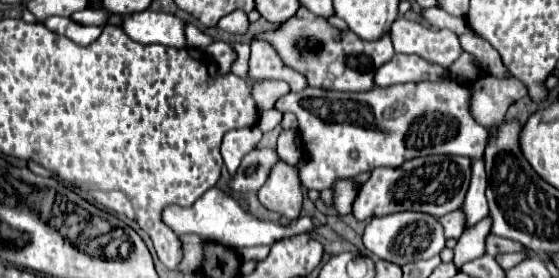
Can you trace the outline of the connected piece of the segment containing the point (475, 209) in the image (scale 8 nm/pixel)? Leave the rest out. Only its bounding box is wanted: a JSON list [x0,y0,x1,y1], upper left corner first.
[462,158,488,226]

